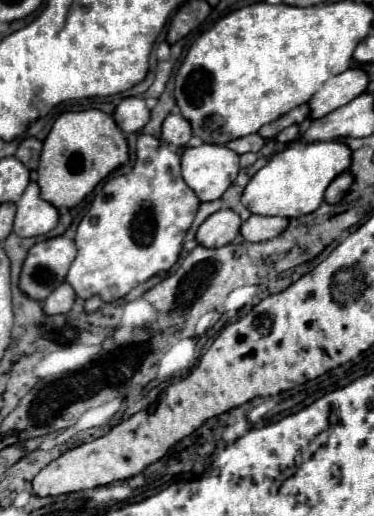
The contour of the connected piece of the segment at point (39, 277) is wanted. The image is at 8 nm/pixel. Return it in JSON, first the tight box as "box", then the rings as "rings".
{"box":[20,236,76,300],"rings":[[[56,236],[34,244],[20,272],[20,290],[32,300],[46,300],[52,290],[66,280],[74,258],[76,244],[68,236]]]}

